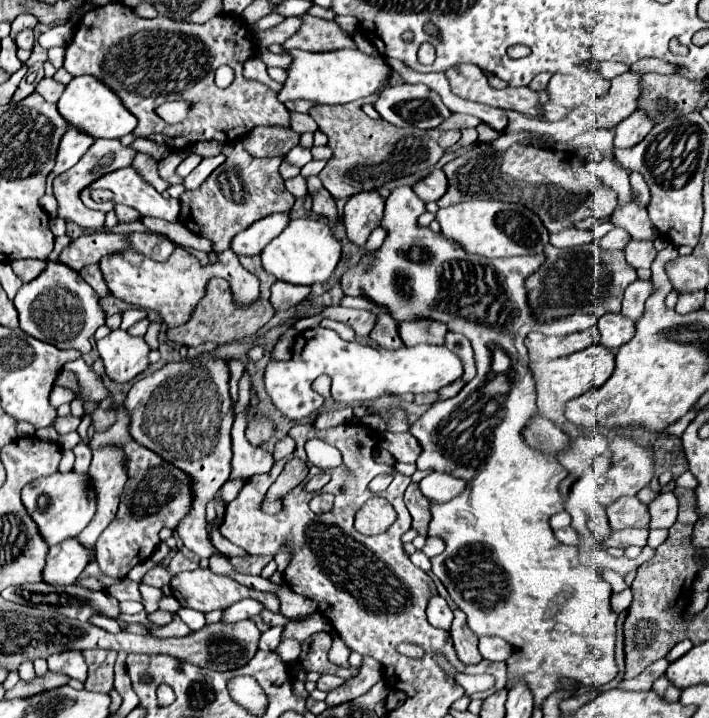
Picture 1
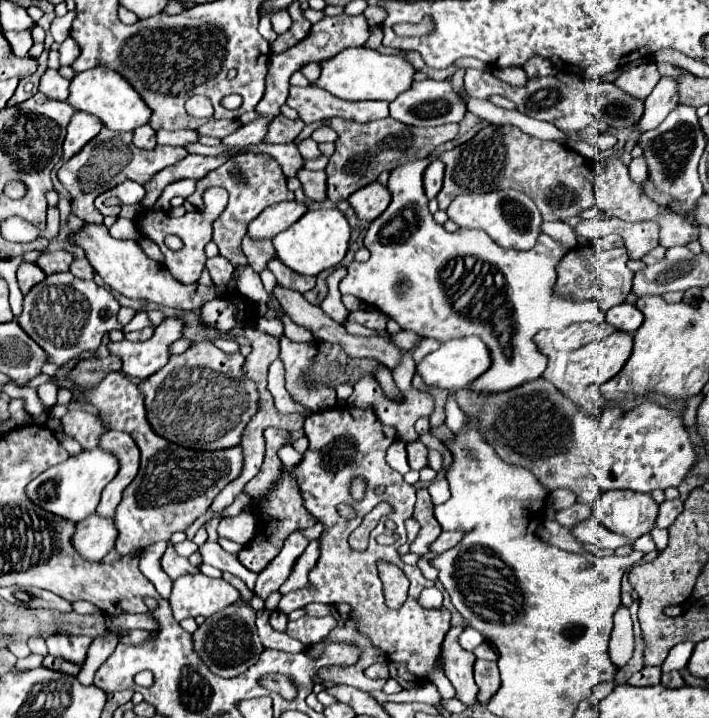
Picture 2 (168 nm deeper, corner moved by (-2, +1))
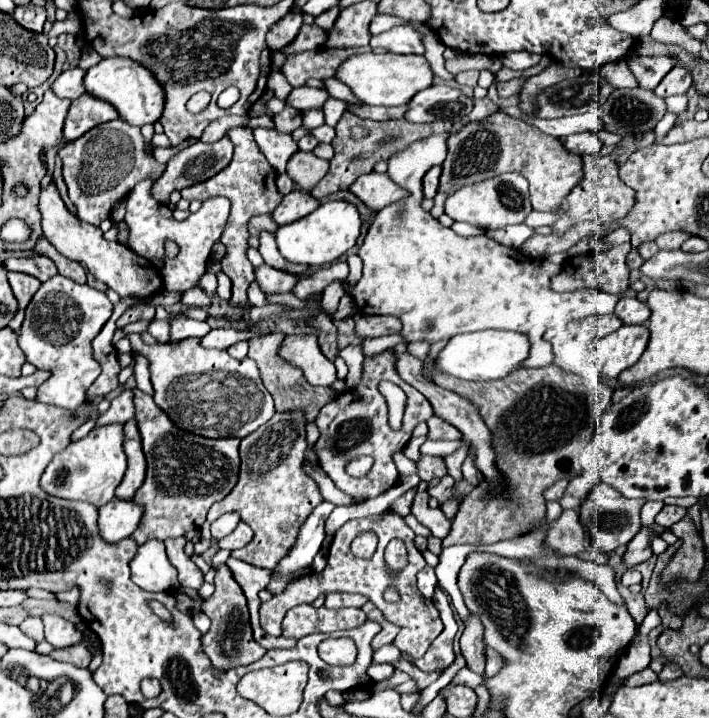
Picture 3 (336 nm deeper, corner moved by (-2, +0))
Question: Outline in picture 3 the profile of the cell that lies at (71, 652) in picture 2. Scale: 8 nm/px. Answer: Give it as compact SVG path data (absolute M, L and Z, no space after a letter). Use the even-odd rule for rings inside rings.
M45 614L41 616L43 618L43 624L45 624L45 640L51 642L55 648L63 648L67 644L79 644L83 634L75 630L75 626L57 616L57 614Z

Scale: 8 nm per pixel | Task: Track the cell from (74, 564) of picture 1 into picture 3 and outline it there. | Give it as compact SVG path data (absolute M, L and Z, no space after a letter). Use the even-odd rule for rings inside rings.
M113 498L99 508L99 528L107 542L119 542L135 532L143 518L143 506L133 500Z

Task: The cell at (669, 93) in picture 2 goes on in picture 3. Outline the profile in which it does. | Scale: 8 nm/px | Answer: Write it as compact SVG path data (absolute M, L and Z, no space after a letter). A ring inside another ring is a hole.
M673 68L663 80L661 84L655 88L655 94L661 98L673 96L673 94L687 94L689 86L691 86L691 72L687 68Z

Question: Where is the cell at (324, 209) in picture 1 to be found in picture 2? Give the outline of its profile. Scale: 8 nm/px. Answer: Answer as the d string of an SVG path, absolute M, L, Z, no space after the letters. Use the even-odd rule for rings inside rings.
M301 169L297 173L297 177L301 179L303 191L305 191L305 195L311 201L321 203L321 201L327 199L327 177L325 177L325 171L307 171L307 169Z

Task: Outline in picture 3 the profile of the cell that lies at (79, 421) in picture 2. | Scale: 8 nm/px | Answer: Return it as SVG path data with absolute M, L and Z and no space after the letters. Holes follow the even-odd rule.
M123 390L113 402L111 408L97 420L97 426L109 424L109 422L127 422L135 416L135 404L133 404L133 392Z

